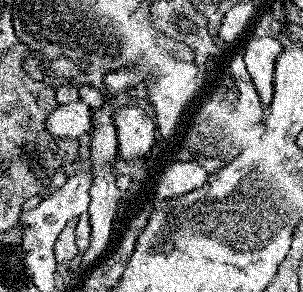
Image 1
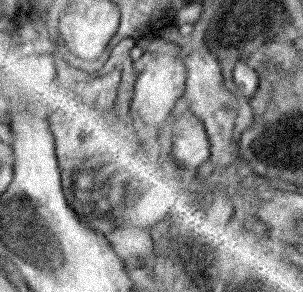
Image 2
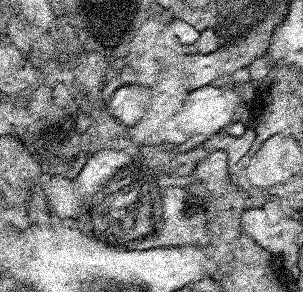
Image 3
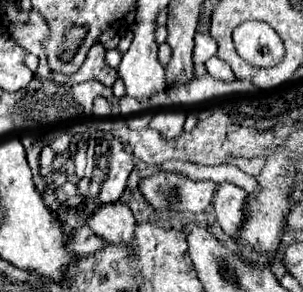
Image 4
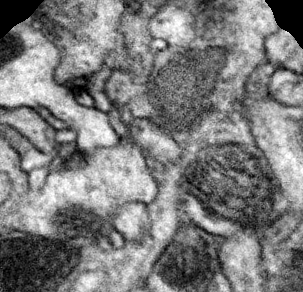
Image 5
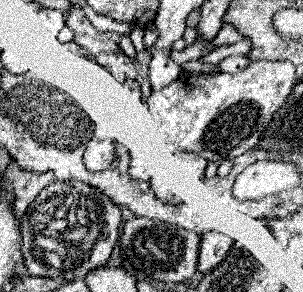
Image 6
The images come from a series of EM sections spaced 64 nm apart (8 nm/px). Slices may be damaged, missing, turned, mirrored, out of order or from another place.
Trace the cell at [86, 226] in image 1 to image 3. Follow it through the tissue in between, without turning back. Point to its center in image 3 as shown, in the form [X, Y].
[38, 103]

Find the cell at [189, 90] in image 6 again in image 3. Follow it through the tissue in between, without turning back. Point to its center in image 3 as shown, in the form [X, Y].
[154, 56]

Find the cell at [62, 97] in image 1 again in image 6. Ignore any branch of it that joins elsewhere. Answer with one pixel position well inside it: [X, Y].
[231, 64]

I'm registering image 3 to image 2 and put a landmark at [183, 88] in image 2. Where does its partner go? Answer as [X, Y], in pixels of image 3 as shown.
[190, 94]

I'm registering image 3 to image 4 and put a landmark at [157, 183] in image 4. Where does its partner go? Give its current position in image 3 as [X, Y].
[70, 139]

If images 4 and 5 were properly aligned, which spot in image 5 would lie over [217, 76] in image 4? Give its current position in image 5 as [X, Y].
[41, 185]

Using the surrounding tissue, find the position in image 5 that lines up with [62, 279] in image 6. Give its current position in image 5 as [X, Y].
[273, 227]

